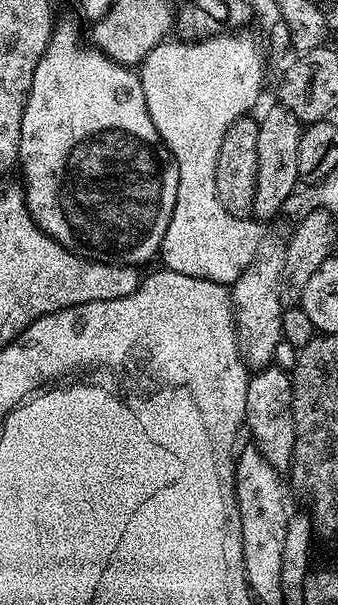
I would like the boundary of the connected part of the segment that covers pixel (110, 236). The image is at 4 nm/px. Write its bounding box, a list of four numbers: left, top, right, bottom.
[18,21,178,266]

